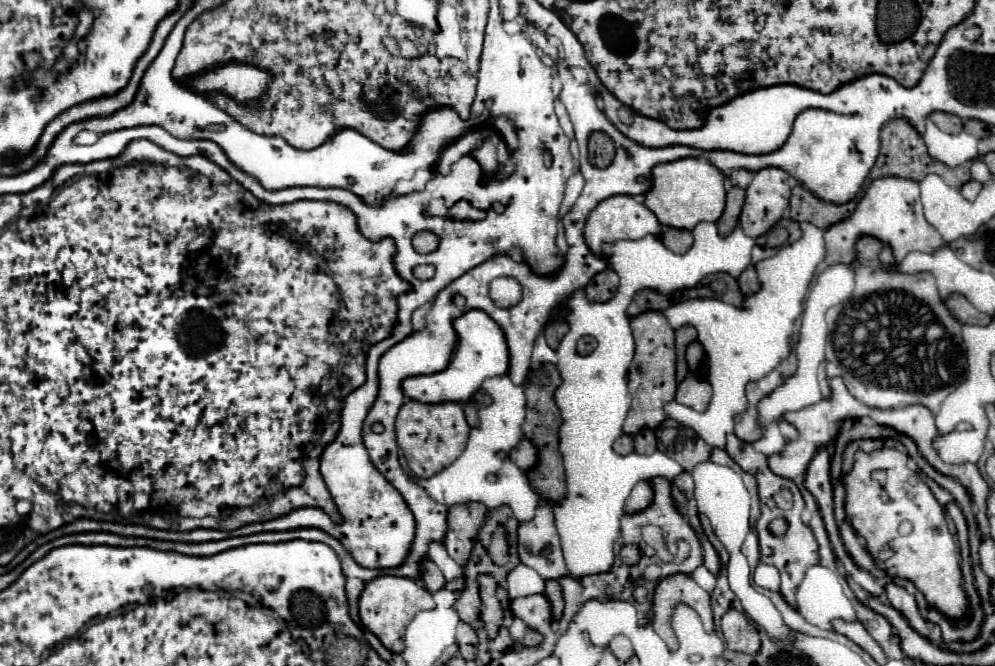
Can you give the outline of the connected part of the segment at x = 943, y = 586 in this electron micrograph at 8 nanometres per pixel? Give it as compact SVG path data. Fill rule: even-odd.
M882 448L874 454L866 454L866 452L858 450L854 456L854 468L844 478L844 486L846 486L846 516L850 518L850 524L854 526L854 530L866 540L868 552L874 558L878 558L878 554L884 546L892 546L892 552L894 552L892 566L884 566L884 570L890 576L900 576L900 578L914 582L914 586L926 596L928 604L932 608L936 608L938 612L942 612L946 618L962 618L966 614L968 600L962 590L960 552L956 552L956 542L954 542L952 534L948 532L942 506L938 504L938 500L934 498L930 488L918 478L918 474L908 468L908 456L900 454L898 450L890 450L890 448ZM874 470L886 470L884 484L880 484L878 480L872 478ZM902 520L910 520L910 524L912 524L912 530L908 534L900 532Z

